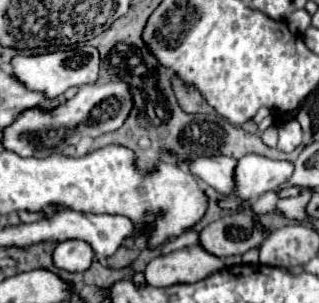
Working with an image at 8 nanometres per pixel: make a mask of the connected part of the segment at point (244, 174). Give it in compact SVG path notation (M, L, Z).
M245 154L237 160L235 190L241 200L255 200L261 194L275 190L293 174L293 164L285 160L271 160L259 154Z

